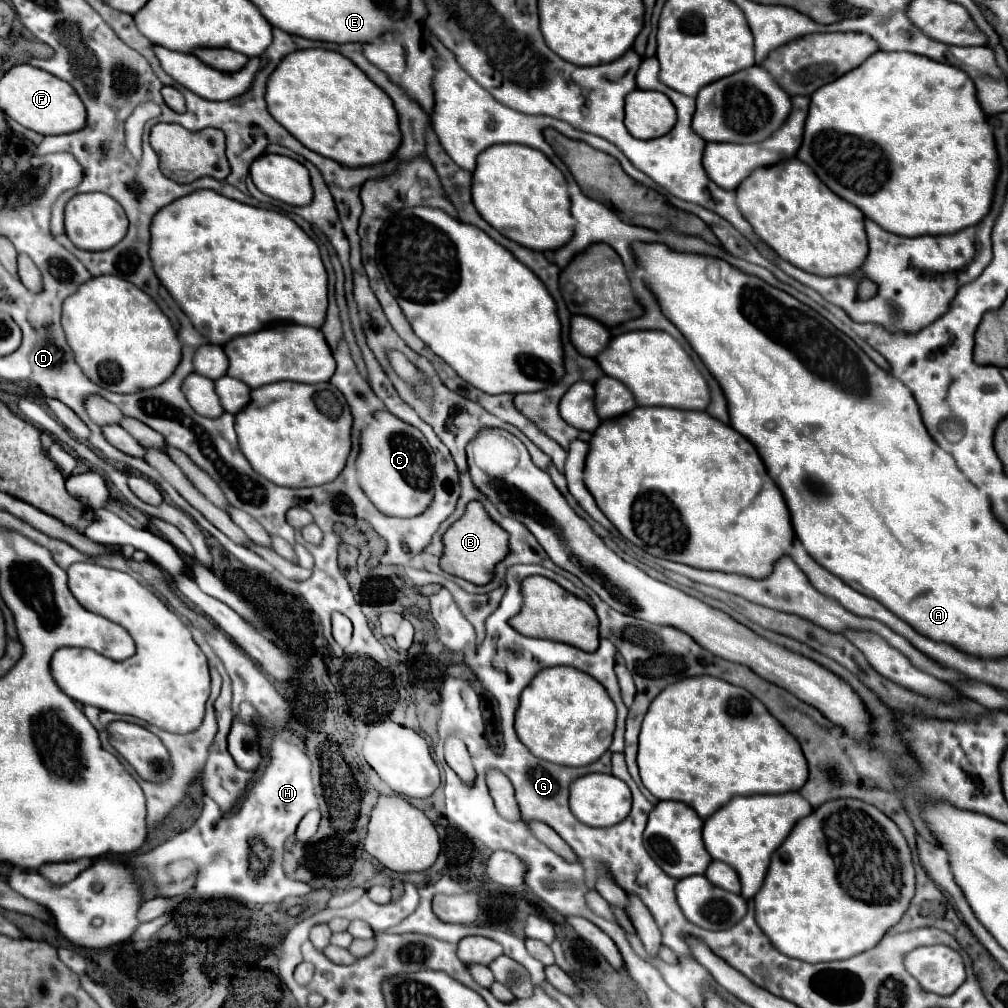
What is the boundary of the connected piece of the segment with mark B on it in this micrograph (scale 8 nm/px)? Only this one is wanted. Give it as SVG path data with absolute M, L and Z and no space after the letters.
M471 501L467 505L465 515L447 529L443 543L445 543L445 553L441 557L441 569L449 575L463 577L475 585L487 585L495 575L497 563L509 555L507 531L489 517L483 503L479 501Z

